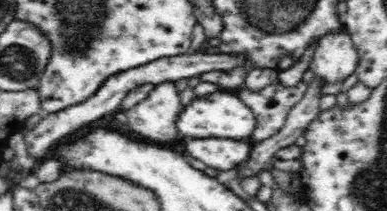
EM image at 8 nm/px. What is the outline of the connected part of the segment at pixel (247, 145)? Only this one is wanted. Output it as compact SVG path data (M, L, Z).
M189 138L185 150L205 166L215 170L231 170L245 162L250 155L252 142L233 138Z

